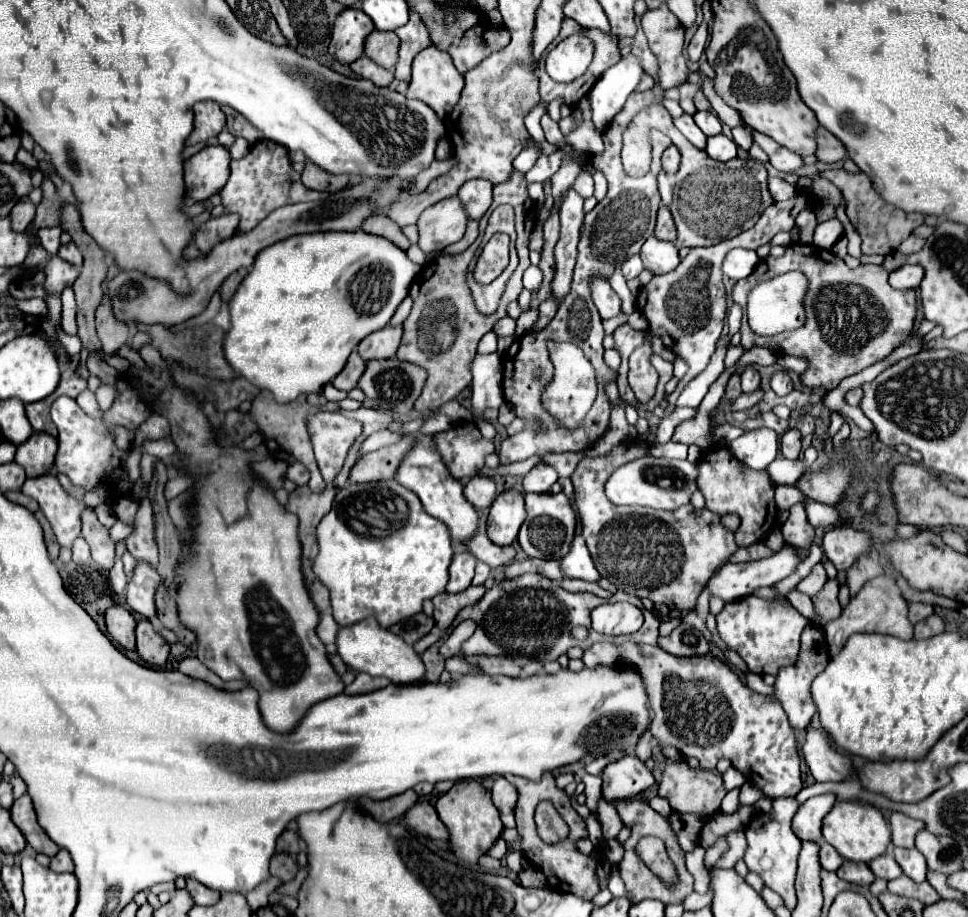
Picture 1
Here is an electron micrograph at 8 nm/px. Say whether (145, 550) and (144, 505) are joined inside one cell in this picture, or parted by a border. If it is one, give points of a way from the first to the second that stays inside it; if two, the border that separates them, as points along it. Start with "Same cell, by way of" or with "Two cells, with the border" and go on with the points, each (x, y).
Same cell, by way of (142, 546)

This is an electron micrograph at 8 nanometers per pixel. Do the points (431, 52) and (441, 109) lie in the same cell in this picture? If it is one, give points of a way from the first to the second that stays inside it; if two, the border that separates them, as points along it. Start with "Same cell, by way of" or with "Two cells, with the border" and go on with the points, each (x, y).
Same cell, by way of (434, 80)

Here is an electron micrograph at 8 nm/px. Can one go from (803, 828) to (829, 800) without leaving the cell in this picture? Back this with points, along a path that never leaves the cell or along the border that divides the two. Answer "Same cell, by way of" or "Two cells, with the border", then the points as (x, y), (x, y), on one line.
Same cell, by way of (805, 828)

